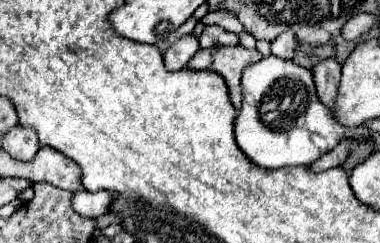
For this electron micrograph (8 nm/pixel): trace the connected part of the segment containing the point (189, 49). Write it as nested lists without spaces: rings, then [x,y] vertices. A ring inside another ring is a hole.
[[[186,35],[182,39],[178,39],[164,55],[164,65],[168,71],[180,71],[186,67],[186,63],[192,59],[192,55],[196,55],[196,51],[200,49],[198,39],[194,35]]]

